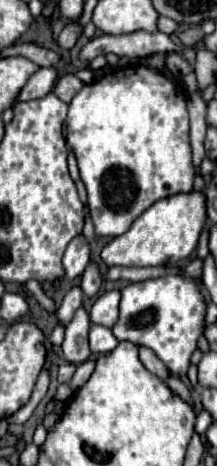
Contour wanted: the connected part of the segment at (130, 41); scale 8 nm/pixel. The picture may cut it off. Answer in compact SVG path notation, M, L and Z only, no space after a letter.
M134 31L134 33L126 33L126 35L100 35L90 39L82 51L80 51L80 59L90 61L94 57L102 53L116 53L118 57L148 57L152 53L166 53L166 51L174 51L176 45L170 41L168 35L154 31Z

